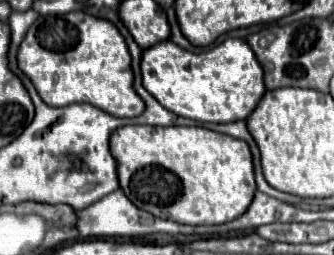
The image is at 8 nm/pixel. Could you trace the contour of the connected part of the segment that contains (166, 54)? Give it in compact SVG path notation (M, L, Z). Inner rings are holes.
M226 38L222 44L200 54L164 40L142 52L140 70L142 86L166 110L198 122L246 120L266 90L264 74L256 56L240 38Z

